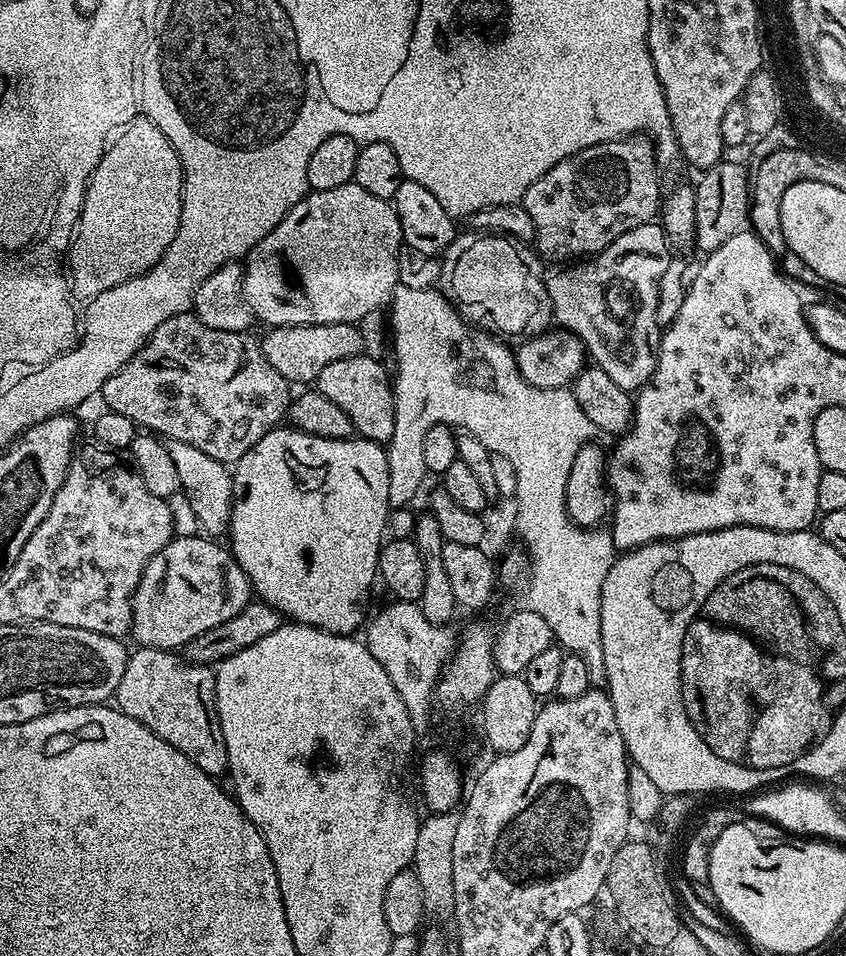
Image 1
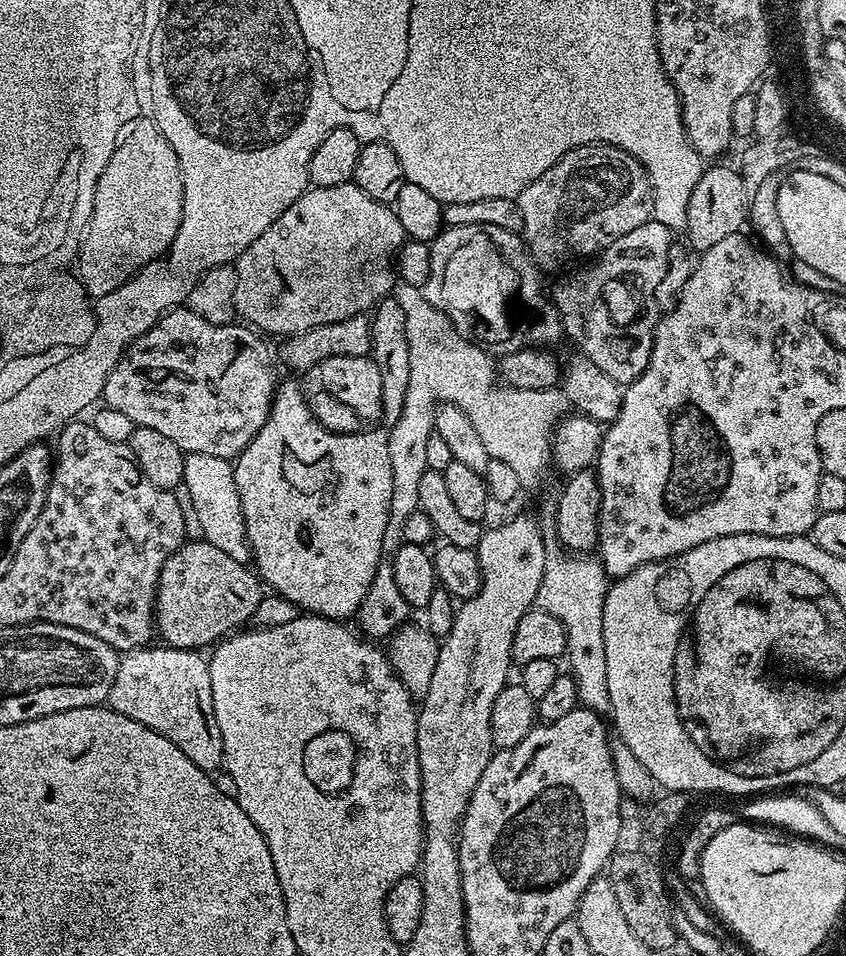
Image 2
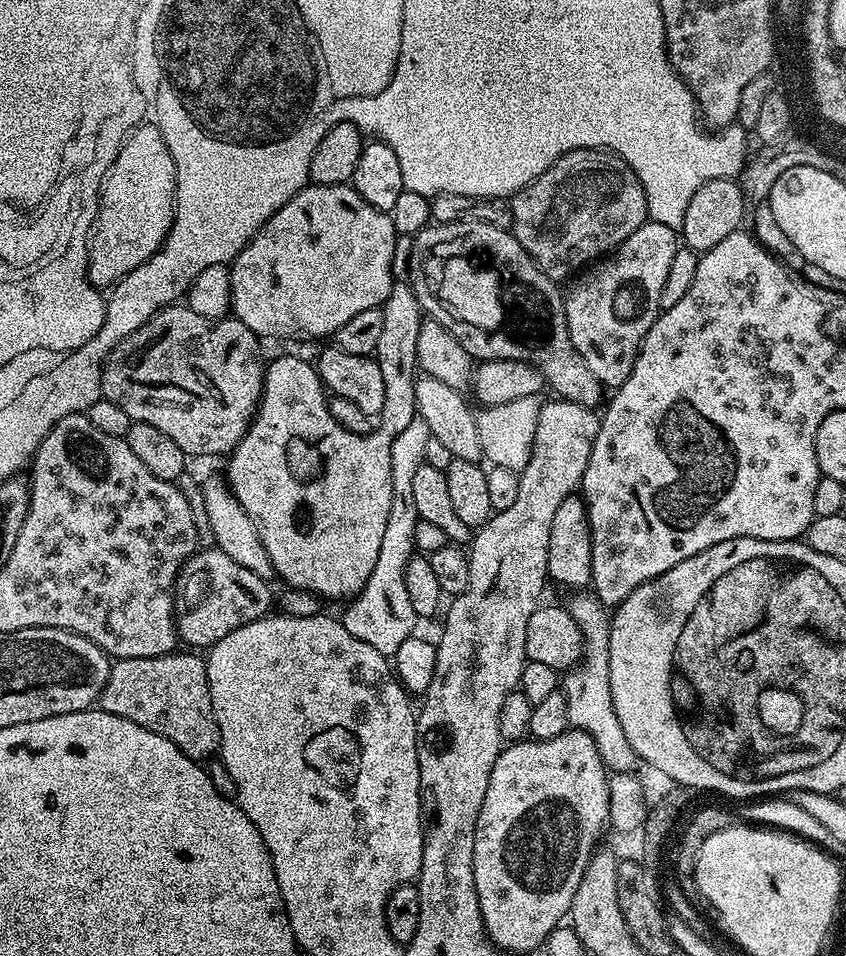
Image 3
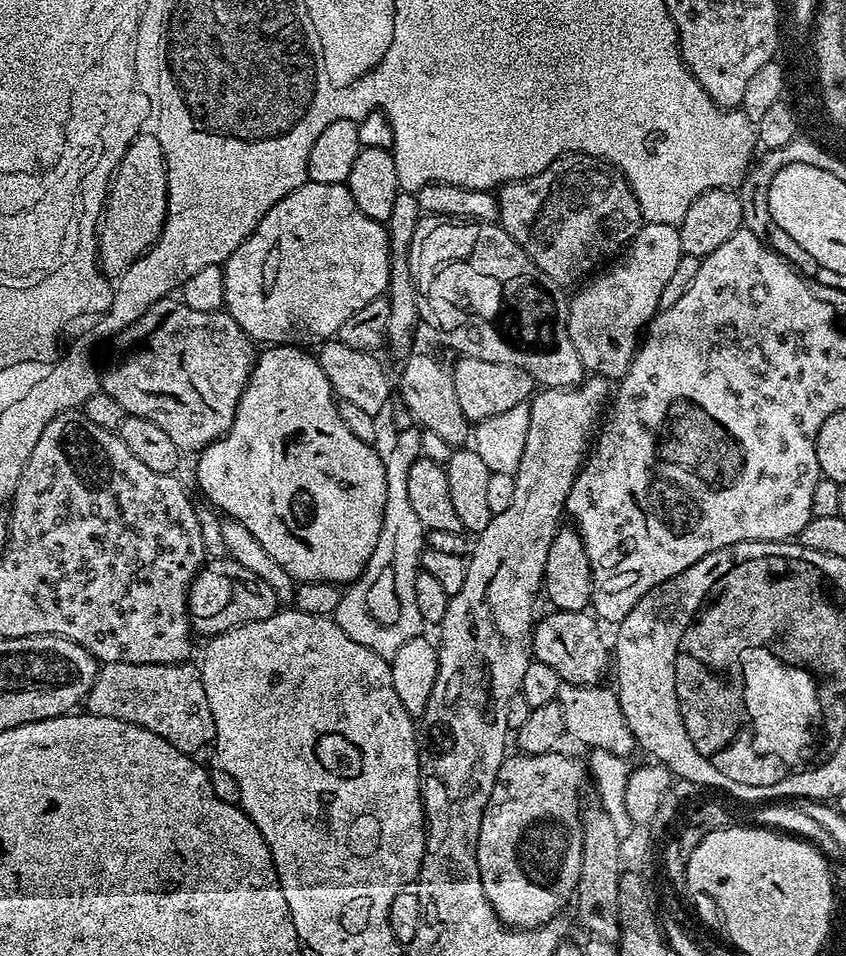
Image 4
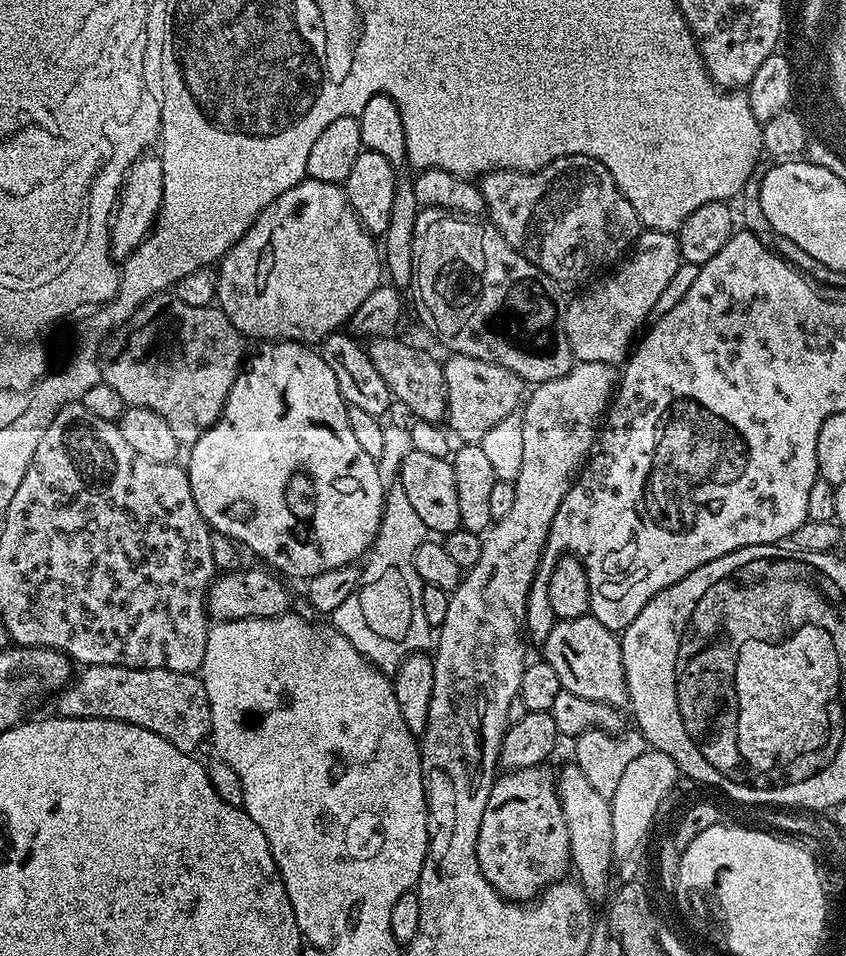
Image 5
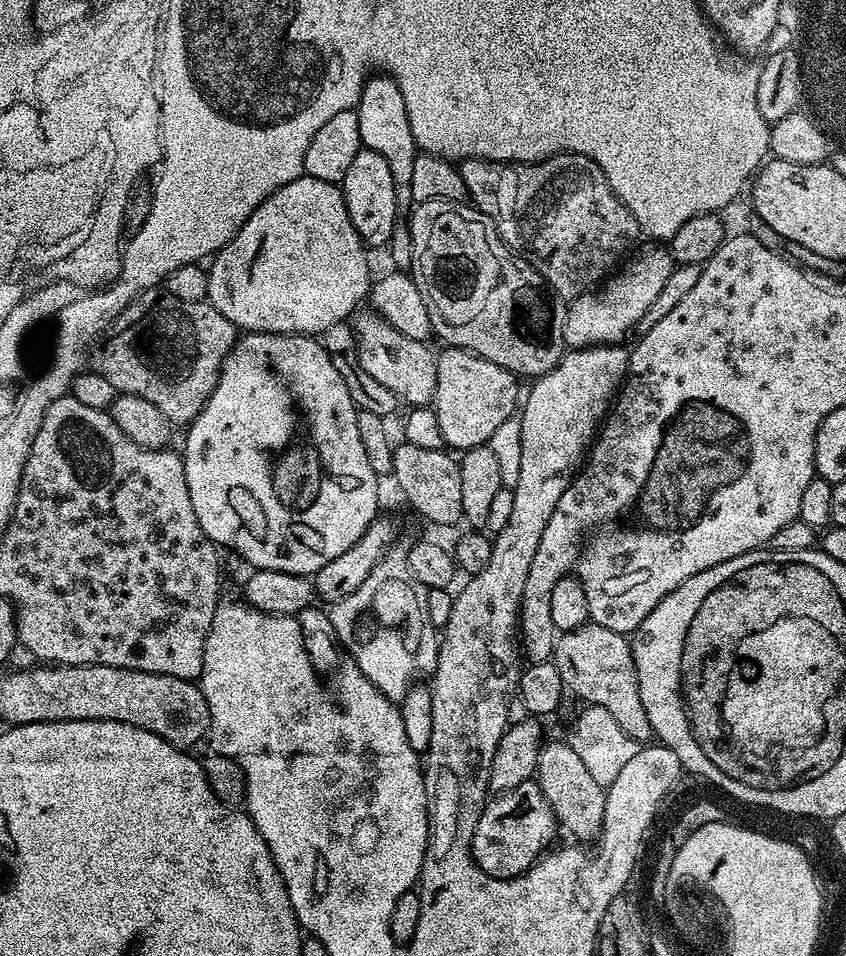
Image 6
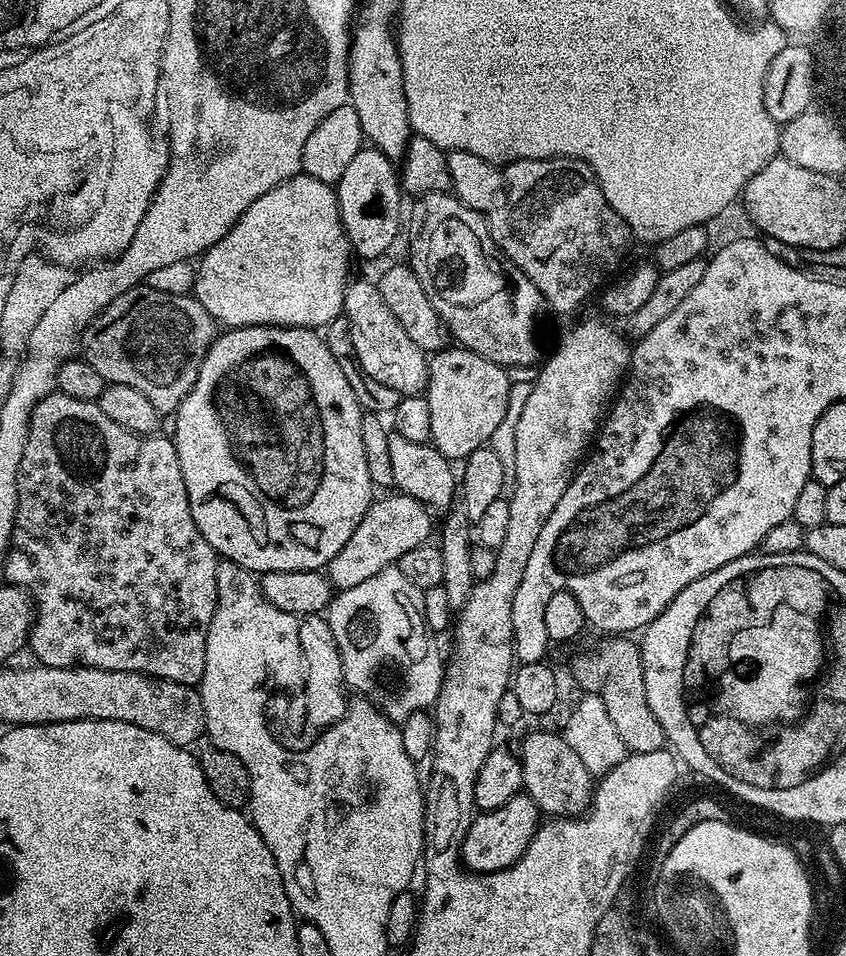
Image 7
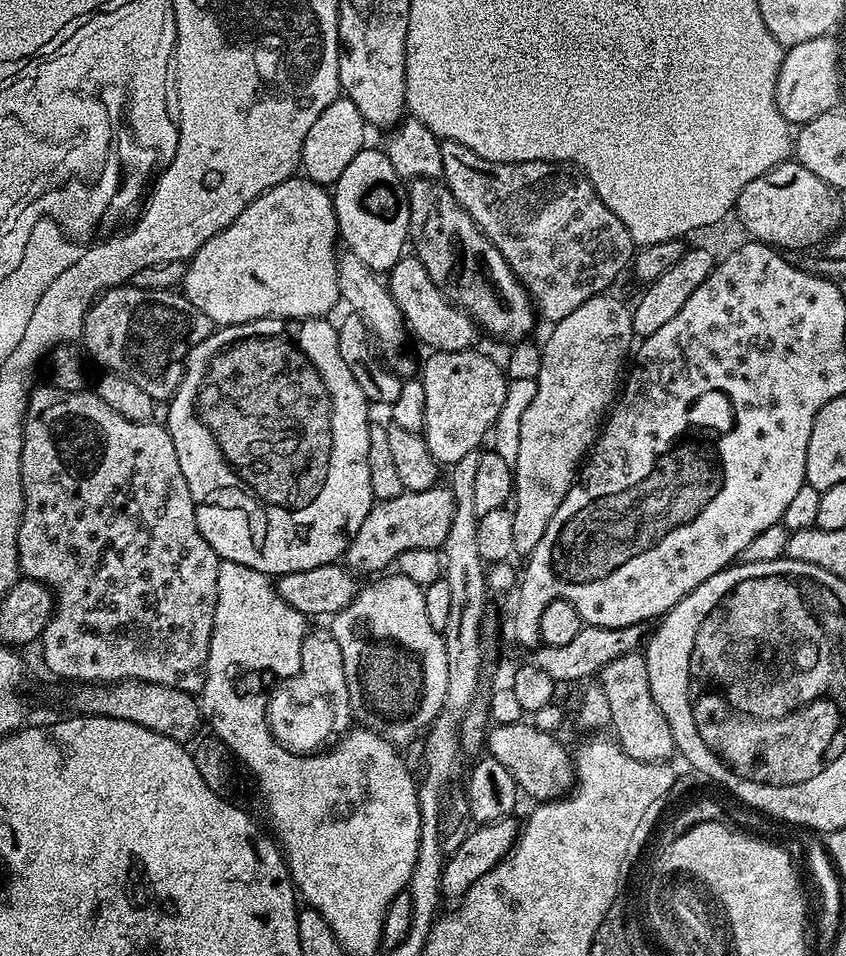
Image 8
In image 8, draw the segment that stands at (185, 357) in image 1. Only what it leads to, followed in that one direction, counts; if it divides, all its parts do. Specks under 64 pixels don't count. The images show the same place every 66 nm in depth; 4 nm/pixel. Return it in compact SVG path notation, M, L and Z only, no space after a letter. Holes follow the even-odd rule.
M123 286L100 293L89 306L82 348L101 364L101 369L122 374L146 390L152 400L167 402L182 382L188 351L213 330L212 320L179 291Z

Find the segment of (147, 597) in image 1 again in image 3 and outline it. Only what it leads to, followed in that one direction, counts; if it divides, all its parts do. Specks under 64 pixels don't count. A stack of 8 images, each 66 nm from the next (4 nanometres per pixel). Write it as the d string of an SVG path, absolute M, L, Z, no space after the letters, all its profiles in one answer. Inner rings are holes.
M215 546L193 552L176 577L175 595L182 605L176 618L179 639L183 643L185 640L189 649L207 650L226 634L264 619L274 604L274 592L268 587L269 581L240 566Z

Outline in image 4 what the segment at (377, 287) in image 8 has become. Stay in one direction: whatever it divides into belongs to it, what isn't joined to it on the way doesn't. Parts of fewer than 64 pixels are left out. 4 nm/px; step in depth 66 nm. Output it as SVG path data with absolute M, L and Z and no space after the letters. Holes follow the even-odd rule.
M412 356L400 372L400 394L408 412L421 429L439 434L447 444L464 446L470 440L470 421L462 414L458 394L454 394L451 371L432 356Z

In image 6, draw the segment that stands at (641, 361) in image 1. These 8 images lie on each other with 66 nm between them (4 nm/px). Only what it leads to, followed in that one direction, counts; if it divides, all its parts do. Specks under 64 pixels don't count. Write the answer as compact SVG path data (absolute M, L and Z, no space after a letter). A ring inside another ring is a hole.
M648 242L624 268L622 266L602 285L577 296L567 305L563 325L565 345L573 349L621 343L628 330L635 329L651 303L658 298L659 291L666 286L675 265L667 245Z

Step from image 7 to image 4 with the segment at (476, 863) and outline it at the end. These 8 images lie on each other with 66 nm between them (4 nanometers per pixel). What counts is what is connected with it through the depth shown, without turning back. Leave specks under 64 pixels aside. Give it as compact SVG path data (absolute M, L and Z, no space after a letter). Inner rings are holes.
M564 750L547 752L546 754L523 754L509 755L502 762L502 766L496 775L494 790L484 807L482 814L482 826L478 830L476 839L476 857L478 858L478 874L482 878L482 890L486 890L486 898L490 898L490 906L498 914L498 918L503 924L510 928L540 928L543 924L551 923L564 903L573 899L578 874L582 866L582 830L584 821L582 819L582 803L580 804L580 791L584 788L586 781L586 764L583 759L575 760L572 756L567 756Z

